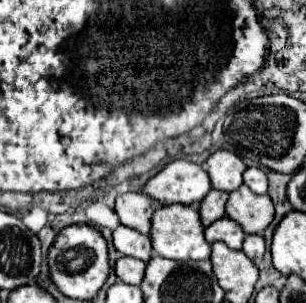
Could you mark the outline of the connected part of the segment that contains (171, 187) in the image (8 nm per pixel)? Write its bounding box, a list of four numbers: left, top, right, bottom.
[143,160,211,204]

